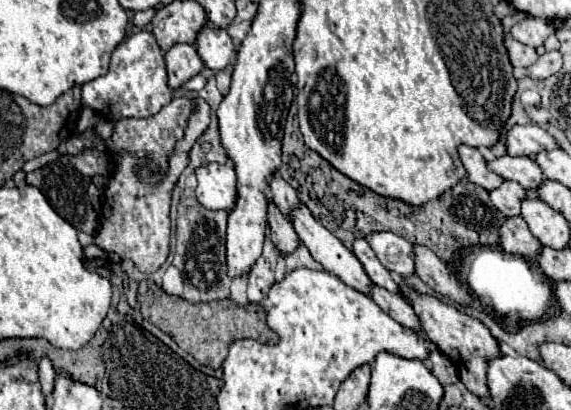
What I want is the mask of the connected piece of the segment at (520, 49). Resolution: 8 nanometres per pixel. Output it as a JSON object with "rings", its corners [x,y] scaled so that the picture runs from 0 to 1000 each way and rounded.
{"rings":[[[883,76],[883,115],[890,120],[893,154],[897,154],[897,161],[902,168],[921,168],[928,154],[935,154],[935,149],[942,144],[935,115],[925,115],[925,110],[904,100],[890,76]]]}

